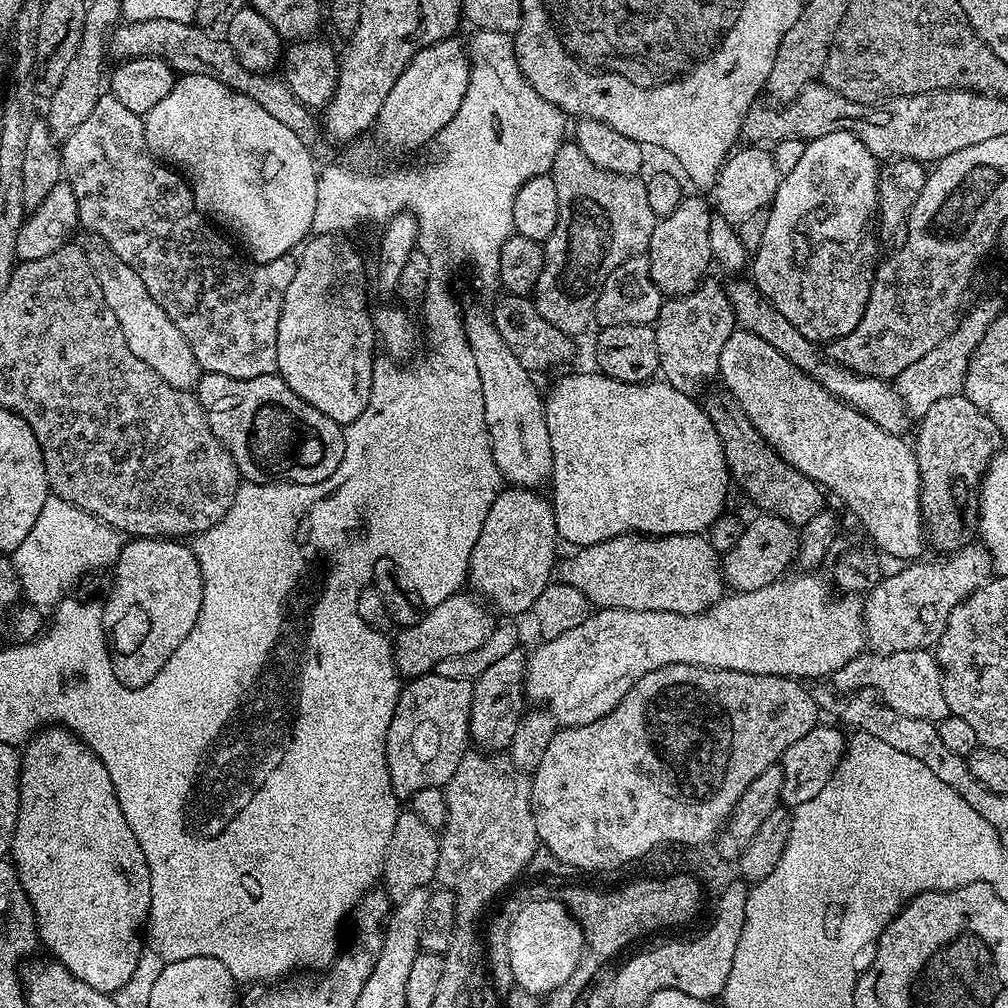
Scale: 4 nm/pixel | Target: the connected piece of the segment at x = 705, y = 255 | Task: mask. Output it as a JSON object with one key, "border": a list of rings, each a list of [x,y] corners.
{"border":[[[688,194],[674,214],[657,219],[646,255],[654,282],[665,297],[684,296],[693,292],[705,279],[704,271],[708,264],[713,263],[710,248],[710,220],[713,213],[709,201],[707,204],[702,197]]]}

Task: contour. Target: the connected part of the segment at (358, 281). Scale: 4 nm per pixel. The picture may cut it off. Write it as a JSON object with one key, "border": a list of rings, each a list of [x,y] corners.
{"border":[[[313,235],[299,249],[294,278],[290,281],[290,287],[286,290],[286,298],[282,302],[282,314],[278,318],[278,366],[276,371],[290,386],[290,390],[294,390],[294,394],[298,394],[303,400],[310,402],[310,406],[322,410],[322,414],[334,418],[334,422],[338,422],[341,426],[347,426],[354,422],[354,418],[363,414],[370,402],[372,365],[374,363],[372,351],[378,348],[378,337],[376,327],[372,325],[373,309],[368,308],[368,288],[364,285],[364,260],[356,253],[354,245],[336,244],[336,241],[338,240],[335,235]]]}

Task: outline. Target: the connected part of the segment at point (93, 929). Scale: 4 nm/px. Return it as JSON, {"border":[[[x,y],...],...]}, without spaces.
{"border":[[[44,726],[23,745],[20,757],[20,809],[18,822],[12,832],[11,863],[16,866],[22,890],[30,898],[30,906],[36,915],[36,931],[41,945],[44,944],[53,952],[55,959],[70,974],[74,974],[86,986],[94,986],[94,990],[114,994],[126,982],[130,982],[130,974],[134,974],[134,966],[138,966],[138,958],[142,951],[142,933],[148,922],[150,910],[150,870],[146,862],[146,854],[142,854],[142,846],[138,846],[138,838],[134,838],[134,830],[130,830],[130,822],[126,822],[126,814],[122,814],[122,806],[118,806],[118,798],[114,790],[114,782],[110,782],[110,774],[106,774],[106,766],[85,746],[79,738],[67,728]]]}

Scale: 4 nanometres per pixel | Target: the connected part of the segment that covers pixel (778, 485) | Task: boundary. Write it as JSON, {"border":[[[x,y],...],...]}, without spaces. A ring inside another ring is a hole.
{"border":[[[726,390],[712,392],[702,400],[704,413],[710,418],[718,438],[722,442],[722,450],[726,458],[726,466],[730,473],[730,480],[736,484],[757,504],[759,511],[764,514],[781,516],[794,526],[802,526],[814,518],[814,514],[825,511],[825,493],[806,474],[794,470],[783,460],[774,449],[758,434],[754,422],[746,418],[746,410]]]}

